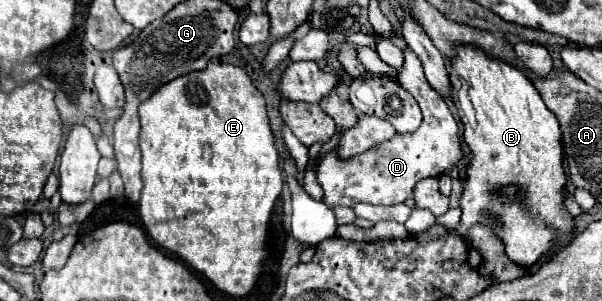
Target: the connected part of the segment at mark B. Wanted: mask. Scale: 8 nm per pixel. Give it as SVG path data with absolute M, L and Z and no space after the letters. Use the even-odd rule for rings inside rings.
M459 43L455 49L457 49L457 55L451 61L451 73L449 73L454 88L452 99L458 99L457 93L460 88L466 92L475 113L476 125L470 124L471 127L465 127L465 133L463 133L463 139L469 145L473 157L467 163L465 187L463 187L463 195L459 201L459 207L462 209L459 223L461 227L455 228L454 232L467 241L469 249L473 249L469 229L475 223L491 229L495 225L495 221L499 221L501 227L497 227L493 231L493 235L501 239L501 243L505 247L505 255L515 265L529 269L545 255L553 255L557 251L555 241L559 237L575 233L575 217L563 205L567 177L565 177L565 169L563 169L563 147L561 147L559 123L557 123L555 115L543 103L543 99L537 93L537 89L533 87L533 83L529 83L529 79L519 69L515 69L509 63L491 59L487 53L483 53L475 45ZM507 185L519 187L513 201L499 197L501 189Z

